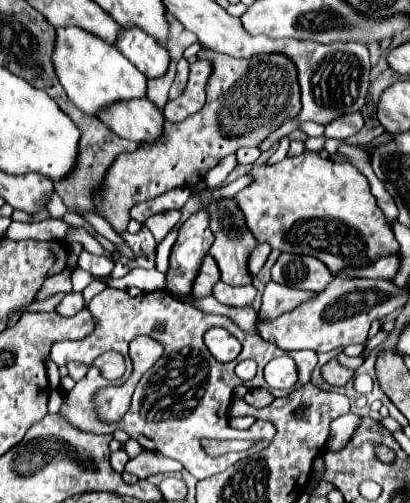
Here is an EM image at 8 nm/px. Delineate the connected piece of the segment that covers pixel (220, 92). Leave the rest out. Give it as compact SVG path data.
M201 50L199 58L213 62L205 106L179 124L165 122L165 132L155 144L141 144L135 152L117 156L107 172L97 204L115 232L127 228L131 220L129 210L135 204L157 198L173 188L197 186L221 158L243 146L259 146L271 132L301 110L297 72L293 62L285 56L261 54L253 58L233 58L213 50Z

